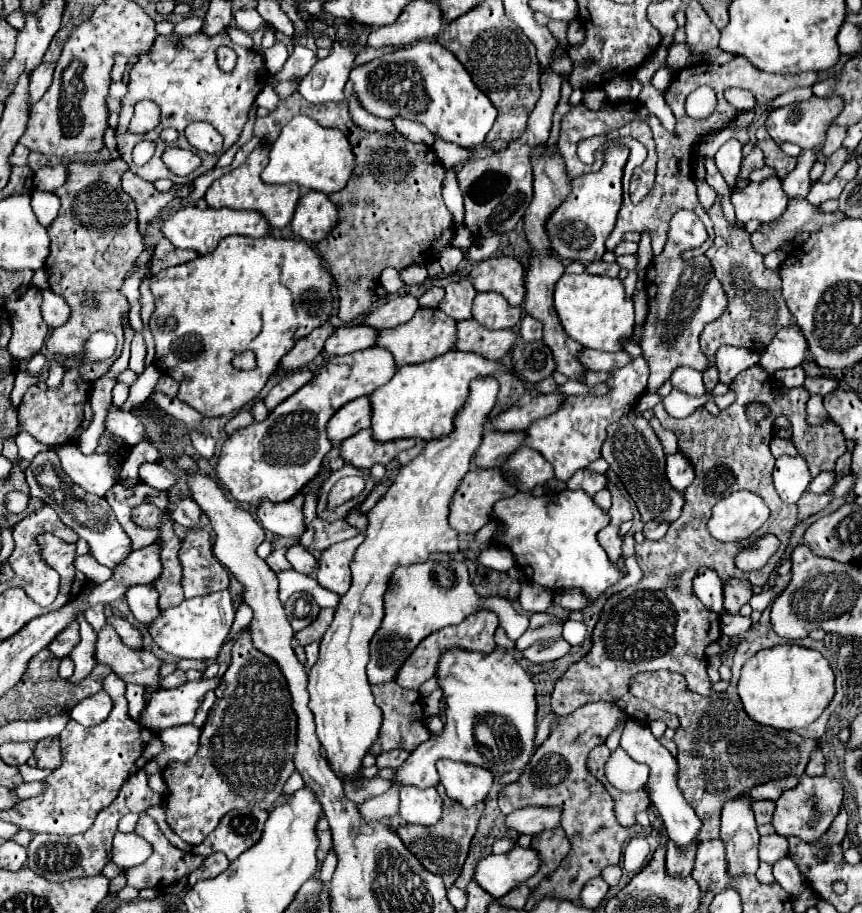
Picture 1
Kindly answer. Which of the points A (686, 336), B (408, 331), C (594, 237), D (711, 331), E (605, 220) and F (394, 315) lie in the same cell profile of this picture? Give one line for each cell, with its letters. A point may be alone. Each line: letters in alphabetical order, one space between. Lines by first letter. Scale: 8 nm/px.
A
B
C E
D
F

